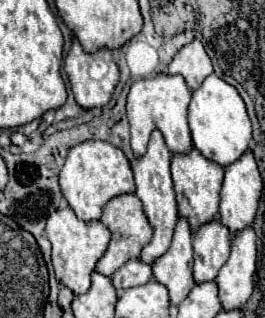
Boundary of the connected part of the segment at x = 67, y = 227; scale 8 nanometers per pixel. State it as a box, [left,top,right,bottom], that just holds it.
[46,207,110,295]

